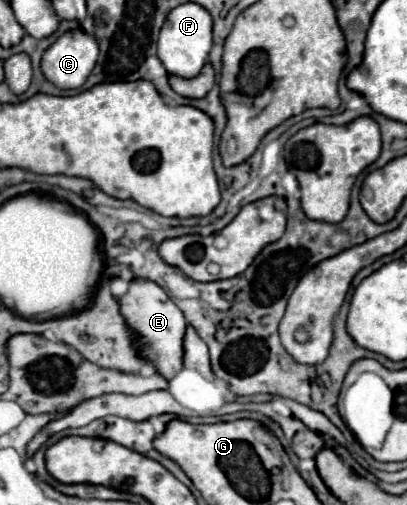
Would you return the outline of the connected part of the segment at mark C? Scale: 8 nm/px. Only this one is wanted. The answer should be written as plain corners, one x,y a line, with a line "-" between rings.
82,29
64,33
42,55
42,73
58,89
78,89
96,65
98,43

